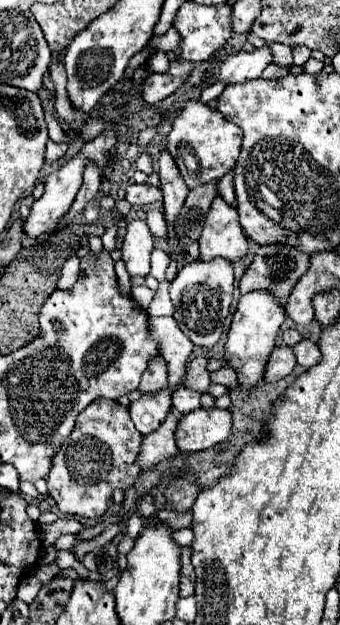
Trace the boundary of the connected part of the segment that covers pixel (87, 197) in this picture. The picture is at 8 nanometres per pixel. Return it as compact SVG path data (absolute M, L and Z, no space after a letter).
M87 166L87 170L84 170L83 184L70 208L68 213L62 218L61 228L70 224L73 218L82 213L86 208L88 202L93 200L99 195L100 185L102 182L103 174L100 170L97 170L95 166Z

